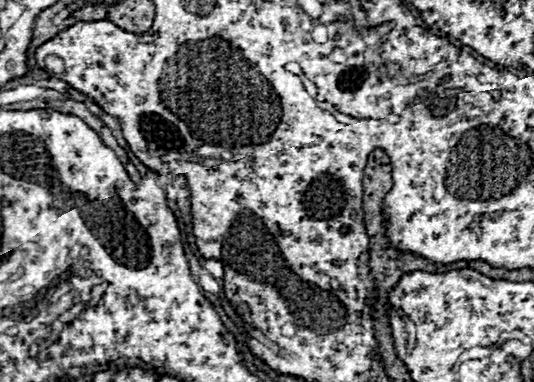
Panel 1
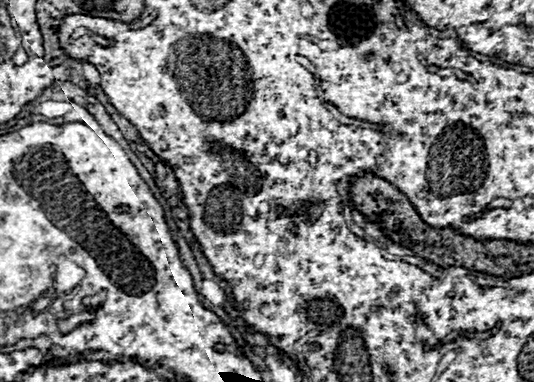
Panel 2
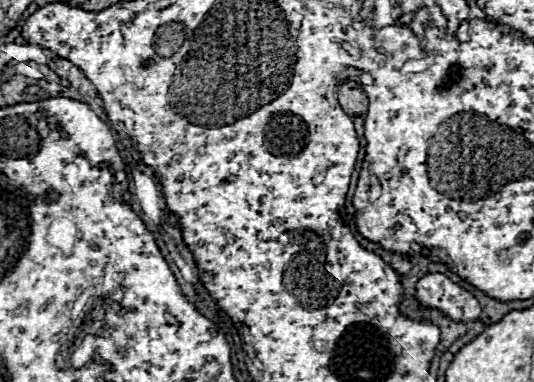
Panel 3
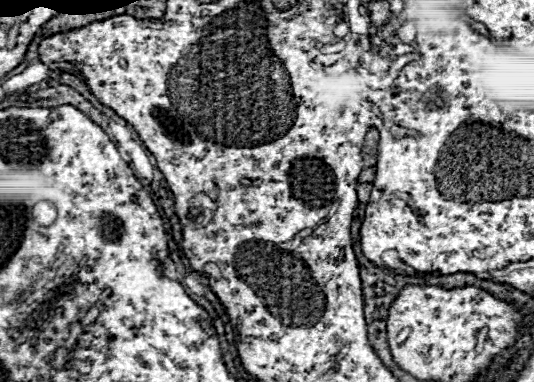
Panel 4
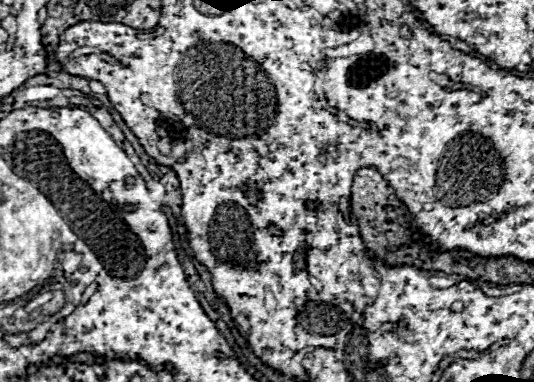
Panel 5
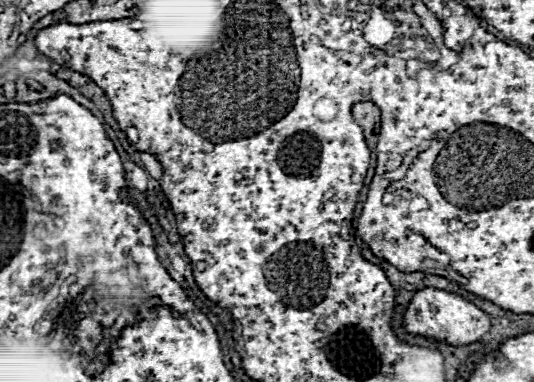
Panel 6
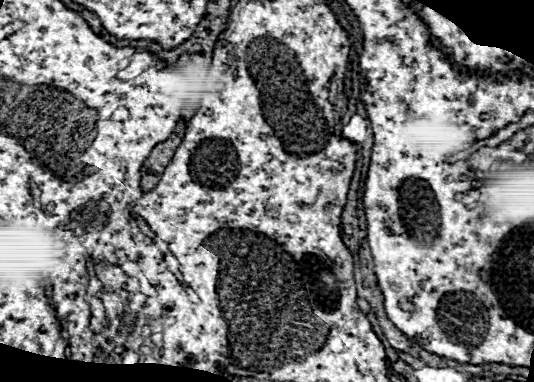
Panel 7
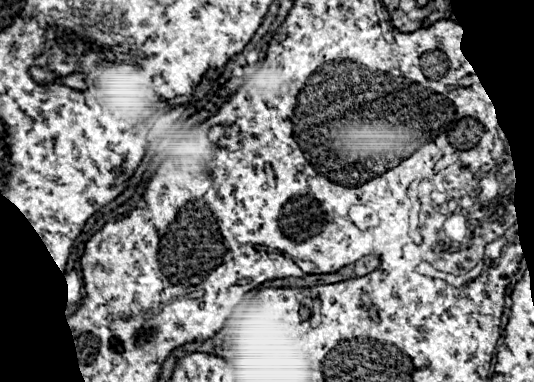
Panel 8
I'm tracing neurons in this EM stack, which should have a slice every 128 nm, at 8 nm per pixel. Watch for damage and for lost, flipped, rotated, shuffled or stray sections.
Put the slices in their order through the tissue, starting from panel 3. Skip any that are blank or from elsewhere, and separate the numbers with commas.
3, 6, 8, 4, 7, 1, 5, 2

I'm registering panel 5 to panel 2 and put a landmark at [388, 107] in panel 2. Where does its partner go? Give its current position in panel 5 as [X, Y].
[394, 118]

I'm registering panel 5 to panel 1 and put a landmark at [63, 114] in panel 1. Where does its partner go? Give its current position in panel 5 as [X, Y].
[73, 111]

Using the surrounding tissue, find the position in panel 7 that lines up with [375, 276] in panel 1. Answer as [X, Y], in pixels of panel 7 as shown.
[202, 65]

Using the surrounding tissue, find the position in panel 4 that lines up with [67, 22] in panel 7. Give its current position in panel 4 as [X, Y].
[506, 266]

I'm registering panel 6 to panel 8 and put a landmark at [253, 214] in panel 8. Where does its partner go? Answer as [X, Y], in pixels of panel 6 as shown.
[283, 212]

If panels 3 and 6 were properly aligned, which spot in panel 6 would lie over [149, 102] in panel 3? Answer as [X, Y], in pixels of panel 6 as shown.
[159, 110]

